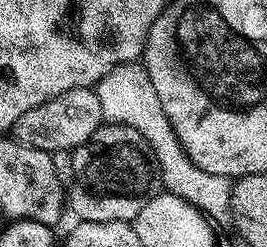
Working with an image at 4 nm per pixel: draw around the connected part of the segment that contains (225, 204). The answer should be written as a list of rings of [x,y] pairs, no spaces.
[[[142,63],[118,64],[116,68],[109,70],[109,74],[100,78],[95,93],[101,102],[101,114],[106,123],[129,126],[137,130],[137,134],[141,134],[145,142],[149,142],[159,163],[162,187],[170,195],[188,200],[212,221],[218,222],[222,216],[228,215],[231,206],[232,181],[226,176],[209,174],[201,170],[185,154],[177,134],[173,134],[169,118],[165,118],[165,110],[161,110],[157,90],[153,90],[153,82],[149,82],[149,74]]]

